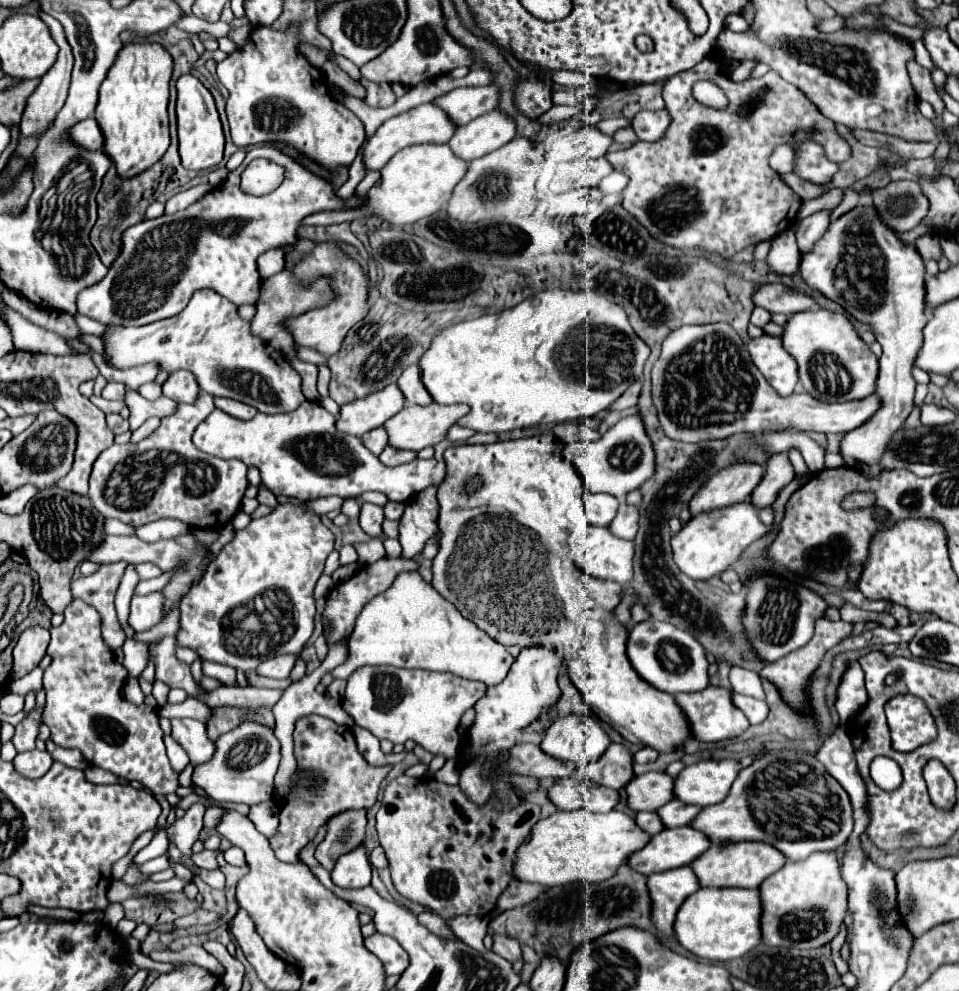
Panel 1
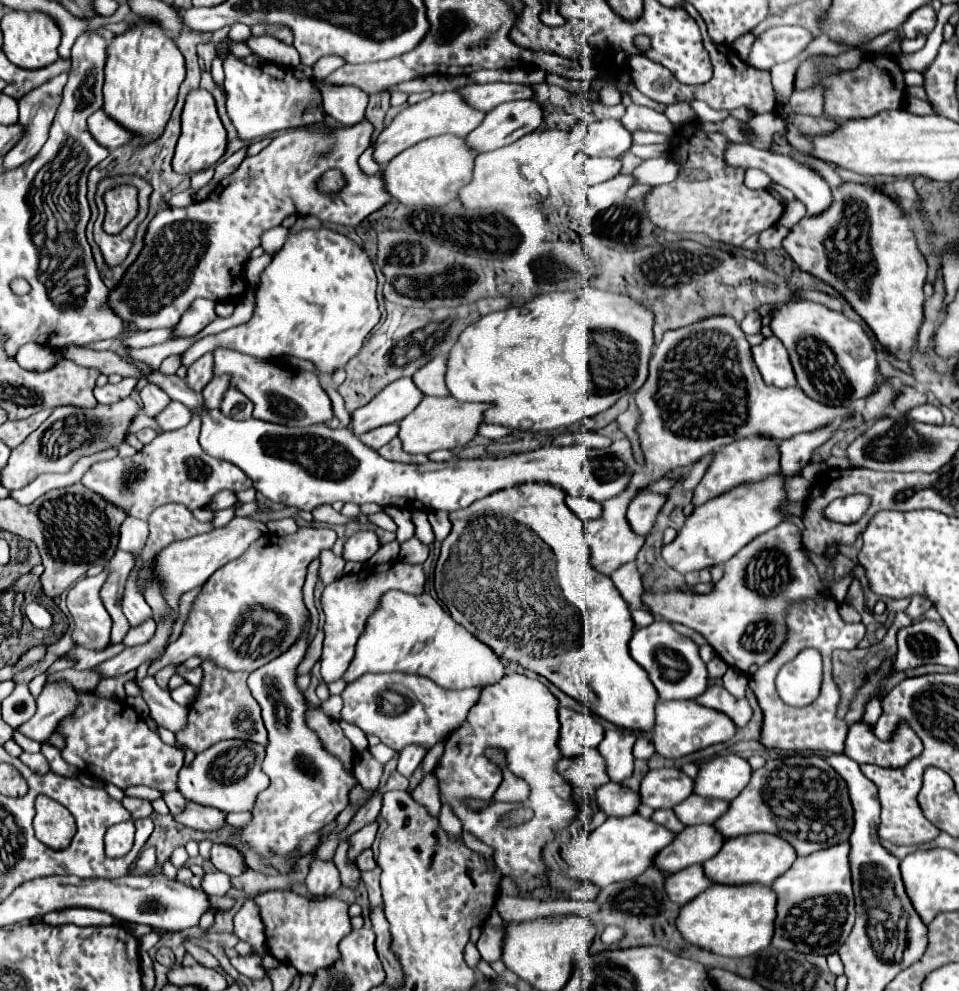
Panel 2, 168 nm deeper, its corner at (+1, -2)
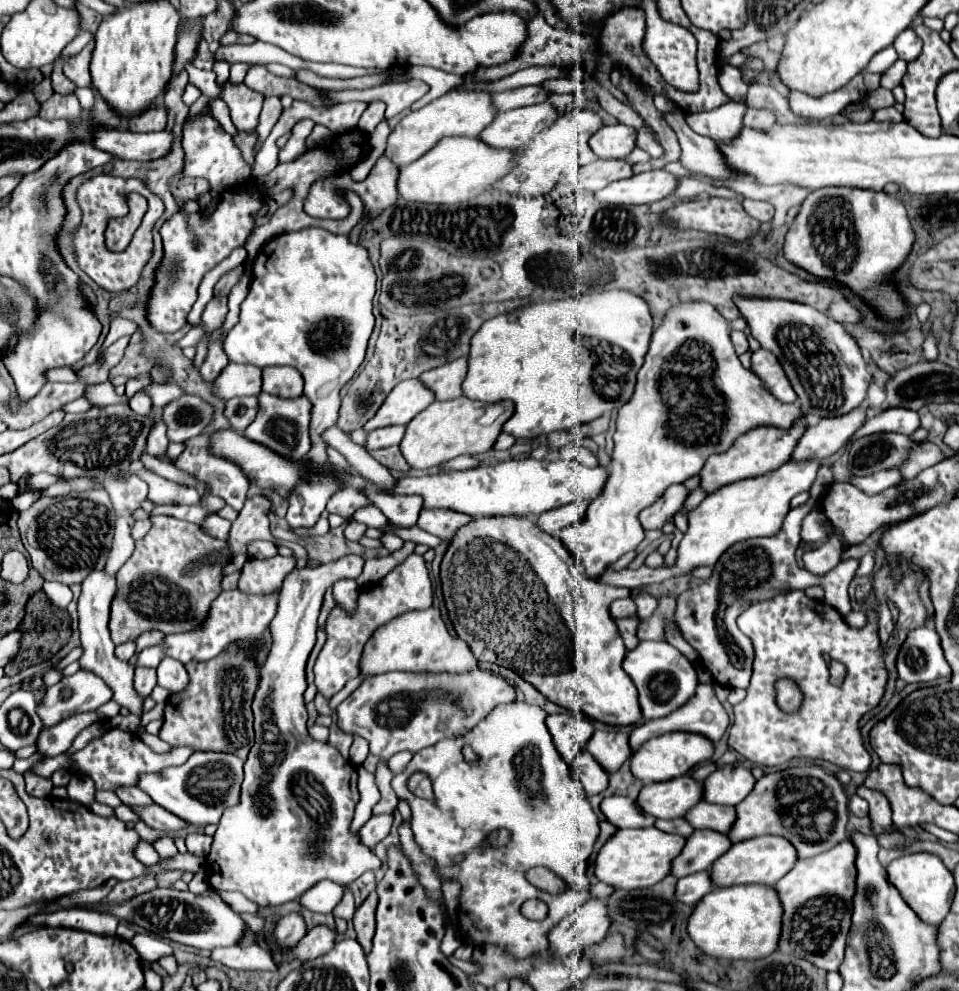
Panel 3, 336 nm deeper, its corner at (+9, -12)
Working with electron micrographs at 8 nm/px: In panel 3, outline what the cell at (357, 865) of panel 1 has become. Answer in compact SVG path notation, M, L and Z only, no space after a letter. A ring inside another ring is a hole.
M380 814L380 816L372 816L360 830L360 838L368 848L374 848L382 838L388 836L390 828L392 828L392 820L394 814Z

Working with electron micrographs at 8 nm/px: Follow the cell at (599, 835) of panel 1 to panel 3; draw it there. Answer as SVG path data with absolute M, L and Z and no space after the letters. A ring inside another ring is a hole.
M655 826L648 828L618 828L618 832L602 846L596 858L596 876L618 888L618 890L632 890L632 888L648 888L660 882L664 876L670 874L672 860L684 848L686 838L676 834L666 834Z

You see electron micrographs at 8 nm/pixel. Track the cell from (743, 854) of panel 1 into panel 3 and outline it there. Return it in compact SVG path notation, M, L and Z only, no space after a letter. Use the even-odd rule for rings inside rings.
M758 836L750 840L736 842L726 854L722 854L710 870L714 886L736 886L736 884L764 884L764 886L774 886L782 876L786 876L794 864L796 864L796 848L782 836Z

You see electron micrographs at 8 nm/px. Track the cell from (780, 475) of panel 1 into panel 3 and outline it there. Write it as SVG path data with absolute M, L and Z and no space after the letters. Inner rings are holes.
M856 408L840 418L822 418L818 424L810 426L804 432L792 458L796 460L828 458L850 440L850 436L864 424L866 416L868 416L866 408Z

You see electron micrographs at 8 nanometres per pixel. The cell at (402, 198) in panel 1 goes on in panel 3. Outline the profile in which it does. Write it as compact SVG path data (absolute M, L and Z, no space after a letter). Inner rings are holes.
M448 136L442 138L428 154L400 168L398 192L402 198L408 198L412 202L460 204L486 192L494 182L506 176L512 170L514 160L516 160L514 150L492 148L480 138Z

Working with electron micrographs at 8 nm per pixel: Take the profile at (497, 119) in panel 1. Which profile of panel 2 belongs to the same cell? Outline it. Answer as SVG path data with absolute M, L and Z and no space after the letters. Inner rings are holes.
M516 100L496 106L464 140L470 150L482 154L508 146L542 126L542 108L534 100Z

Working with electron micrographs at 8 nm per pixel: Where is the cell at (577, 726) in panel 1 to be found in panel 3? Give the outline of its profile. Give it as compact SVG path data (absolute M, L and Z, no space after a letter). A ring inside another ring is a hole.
M576 712L550 714L546 718L546 726L554 738L556 750L562 754L562 758L568 764L572 764L576 754L584 748L584 744L594 734L594 726L590 724L590 718Z

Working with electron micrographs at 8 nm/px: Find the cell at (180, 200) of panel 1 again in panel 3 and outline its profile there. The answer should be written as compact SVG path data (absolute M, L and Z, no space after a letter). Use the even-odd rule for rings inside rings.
M265 97L259 124L256 128L258 135L258 146L262 146L270 134L273 126L282 113L282 105L279 97Z

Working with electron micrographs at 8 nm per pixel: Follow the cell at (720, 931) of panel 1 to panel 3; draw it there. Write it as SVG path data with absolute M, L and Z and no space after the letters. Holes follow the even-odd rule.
M744 884L716 888L700 900L688 920L688 934L706 954L728 960L764 958L778 948L782 932L782 914L778 892L772 886Z

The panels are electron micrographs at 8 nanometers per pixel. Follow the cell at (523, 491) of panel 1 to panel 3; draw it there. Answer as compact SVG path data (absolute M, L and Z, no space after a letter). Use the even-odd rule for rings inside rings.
M524 516L474 518L452 540L442 560L440 578L448 616L458 636L478 660L516 670L516 674L554 704L582 712L604 724L630 726L642 718L636 688L622 670L622 660L626 658L624 642L620 642L620 632L608 610L612 600L630 596L630 590L588 582L590 578L572 562L572 554L554 536L540 534L534 520Z

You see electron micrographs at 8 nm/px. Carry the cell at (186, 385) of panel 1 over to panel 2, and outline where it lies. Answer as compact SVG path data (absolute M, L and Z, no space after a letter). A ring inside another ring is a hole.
M208 352L208 354L200 356L200 358L188 368L186 384L188 384L194 392L200 392L210 380L212 380L212 354Z

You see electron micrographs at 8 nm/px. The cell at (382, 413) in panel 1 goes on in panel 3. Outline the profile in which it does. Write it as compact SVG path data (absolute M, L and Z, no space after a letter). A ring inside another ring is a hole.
M418 378L404 380L388 394L384 404L376 412L376 418L372 418L372 422L368 422L364 430L372 432L376 428L392 424L408 424L418 412L422 412L434 400L436 400L434 392L426 388Z

